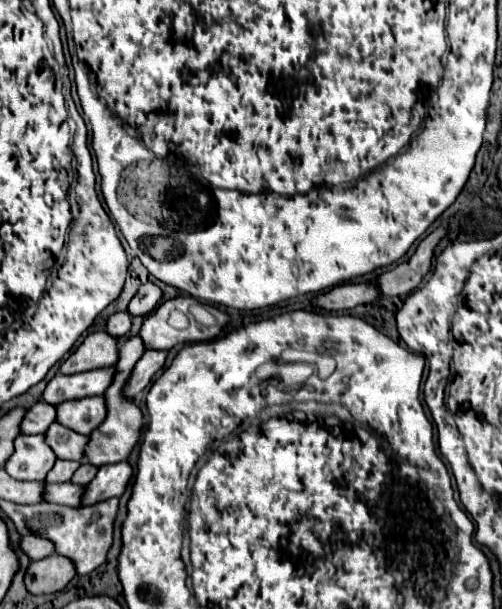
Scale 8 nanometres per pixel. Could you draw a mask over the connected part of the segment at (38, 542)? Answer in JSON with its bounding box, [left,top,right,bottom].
[20,535,54,559]

